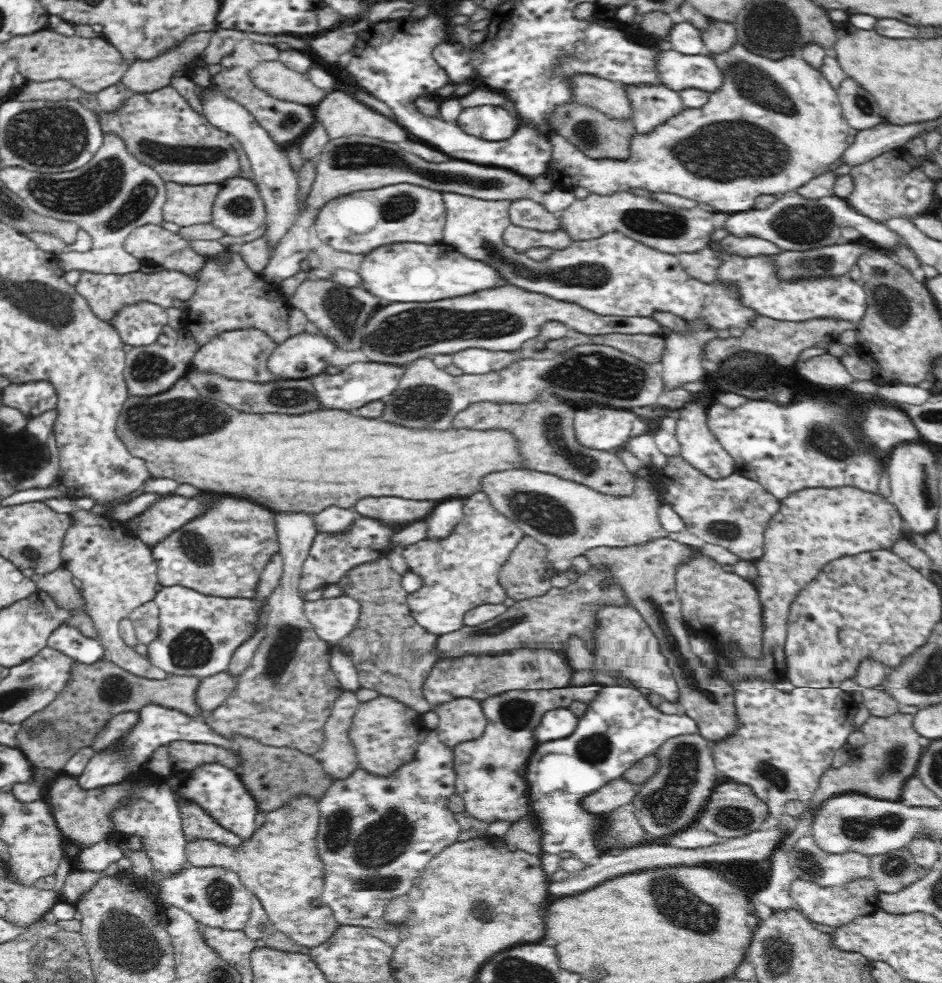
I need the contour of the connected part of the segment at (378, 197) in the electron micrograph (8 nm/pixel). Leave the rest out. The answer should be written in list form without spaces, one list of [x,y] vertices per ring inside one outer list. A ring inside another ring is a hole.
[[[393,184],[374,188],[374,190],[358,190],[336,196],[318,210],[312,232],[322,243],[329,244],[336,250],[350,252],[350,254],[366,255],[382,245],[394,243],[422,243],[436,244],[443,240],[443,228],[446,222],[446,207],[440,191],[430,190],[416,184]]]

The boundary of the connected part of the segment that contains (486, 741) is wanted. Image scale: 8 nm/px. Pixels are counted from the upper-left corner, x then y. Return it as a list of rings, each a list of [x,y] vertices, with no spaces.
[[[602,685],[570,686],[550,690],[506,691],[480,700],[487,723],[482,736],[453,747],[456,771],[455,792],[465,802],[465,811],[482,822],[516,822],[530,810],[525,795],[526,783],[521,771],[534,752],[533,730],[540,724],[544,712],[568,708],[574,701],[590,704]]]

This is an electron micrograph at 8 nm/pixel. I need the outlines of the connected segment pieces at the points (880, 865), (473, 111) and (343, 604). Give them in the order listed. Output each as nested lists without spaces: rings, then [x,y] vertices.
[[[908,849],[870,857],[871,879],[879,894],[902,891],[902,888],[919,879],[915,861]]]
[[[478,106],[478,108],[464,108],[462,116],[458,116],[458,126],[472,136],[482,140],[508,140],[514,130],[514,117],[505,108],[496,106]]]
[[[342,594],[333,599],[305,600],[304,610],[318,638],[333,646],[357,627],[361,604]]]

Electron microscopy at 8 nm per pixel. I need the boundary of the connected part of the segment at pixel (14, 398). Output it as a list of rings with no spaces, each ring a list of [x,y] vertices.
[[[48,382],[10,384],[1,390],[1,406],[18,410],[28,418],[52,412],[57,405],[57,393]]]

